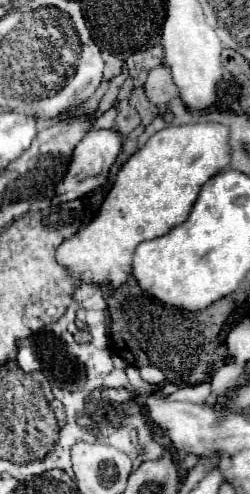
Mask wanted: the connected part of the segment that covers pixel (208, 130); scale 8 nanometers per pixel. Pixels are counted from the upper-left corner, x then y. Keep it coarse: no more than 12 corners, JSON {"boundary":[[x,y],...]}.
{"boundary":[[228,126],[156,132],[90,224],[56,248],[120,288],[132,254],[182,224],[230,166]]}

